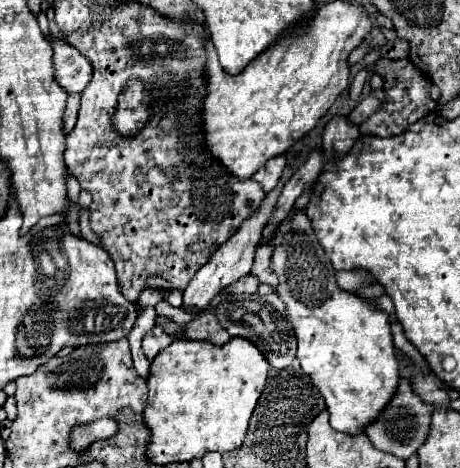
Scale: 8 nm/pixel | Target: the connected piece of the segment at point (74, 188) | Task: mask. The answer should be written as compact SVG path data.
M66 168L66 185L69 198L76 204L78 204L78 209L80 205L78 202L78 196L81 191L81 186L77 179L72 175L68 168Z

